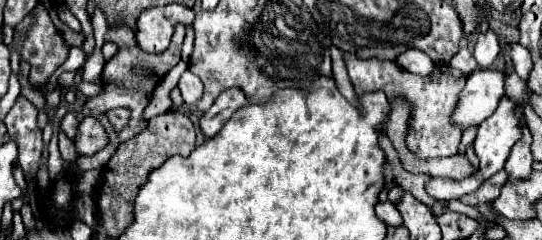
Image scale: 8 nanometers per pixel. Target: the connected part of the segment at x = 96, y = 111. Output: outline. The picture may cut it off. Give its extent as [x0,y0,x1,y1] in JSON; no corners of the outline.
[77,25,185,172]

